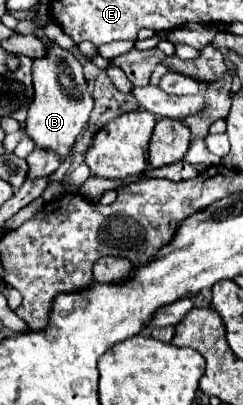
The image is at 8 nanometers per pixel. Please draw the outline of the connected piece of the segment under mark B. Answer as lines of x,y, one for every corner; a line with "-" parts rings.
48,41
46,55
42,59
34,59
32,63
32,79
34,79
34,101
28,109
26,135
34,139
36,147
54,149
64,159
72,151
74,141
84,129
88,115
94,107
86,79
82,75
82,65
72,55
72,51
62,49
54,41

